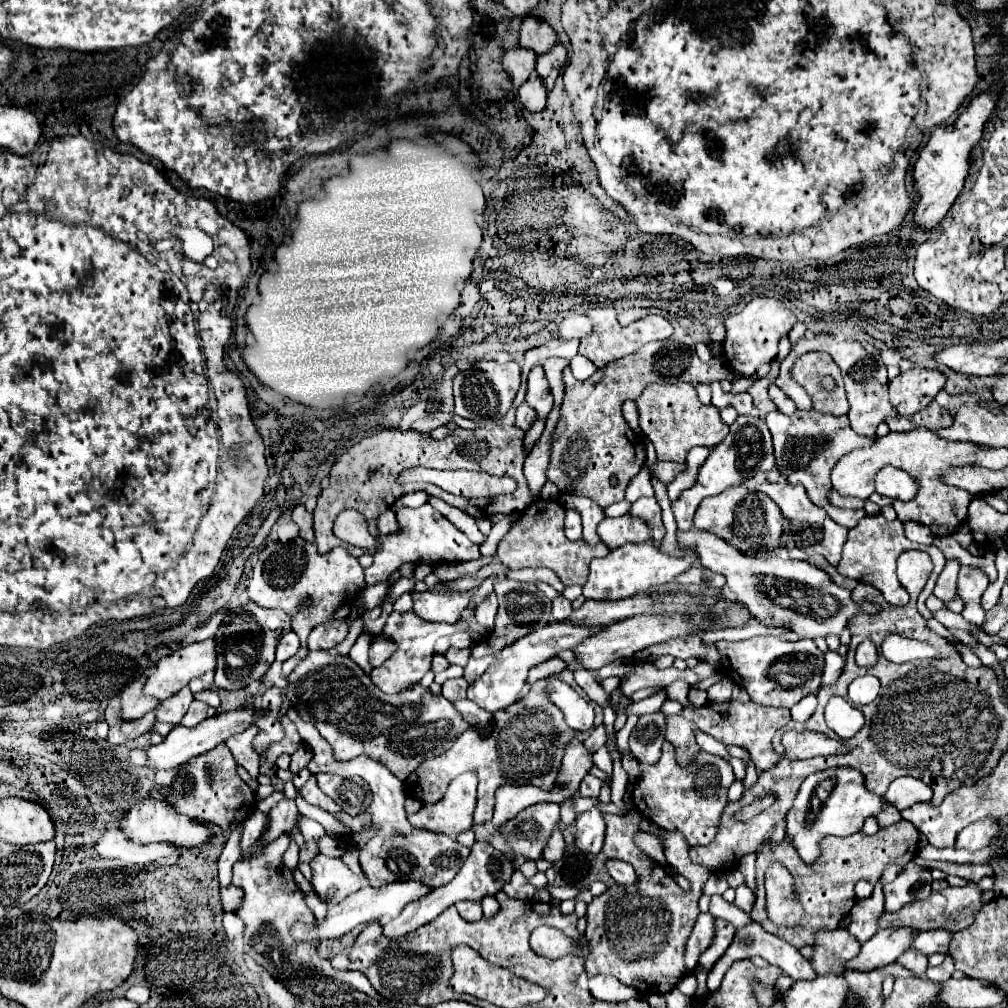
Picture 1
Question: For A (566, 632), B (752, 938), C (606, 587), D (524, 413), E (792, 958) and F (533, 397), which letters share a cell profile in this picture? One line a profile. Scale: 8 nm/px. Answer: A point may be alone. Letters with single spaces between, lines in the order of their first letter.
A
B E
C
D
F

